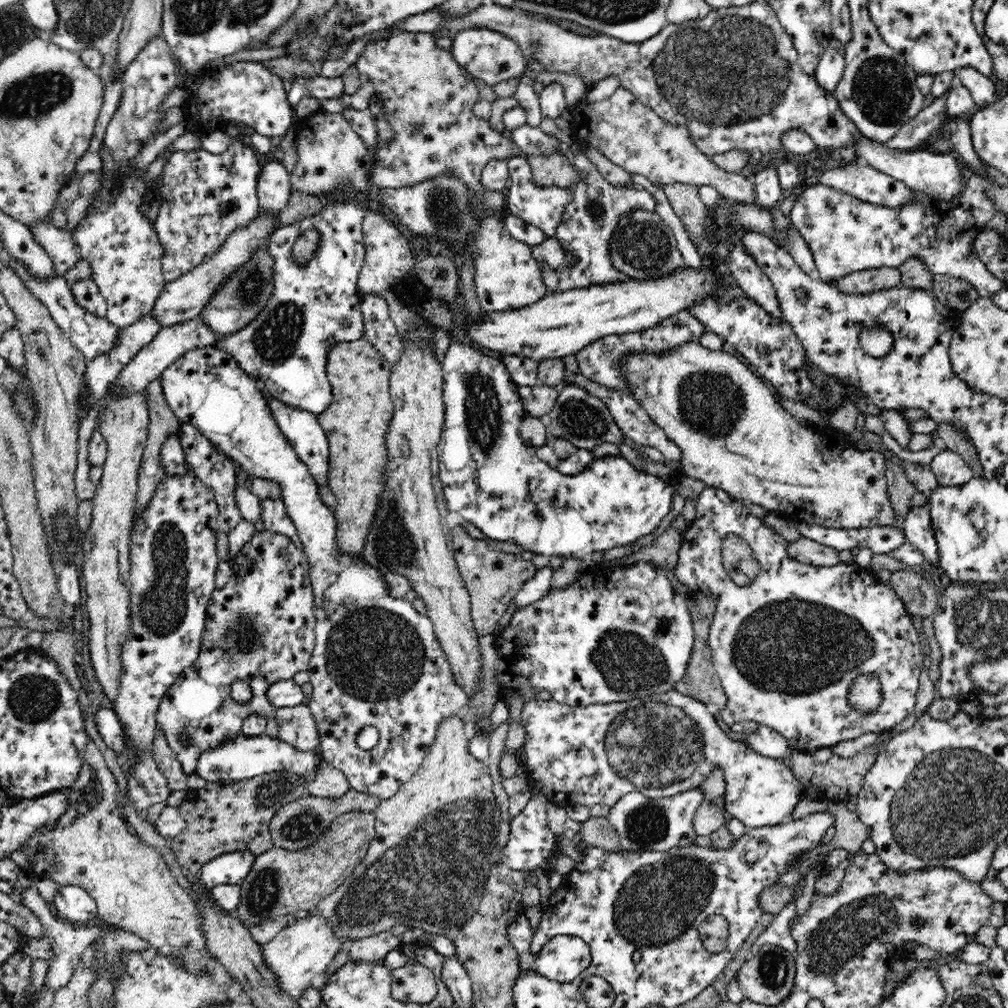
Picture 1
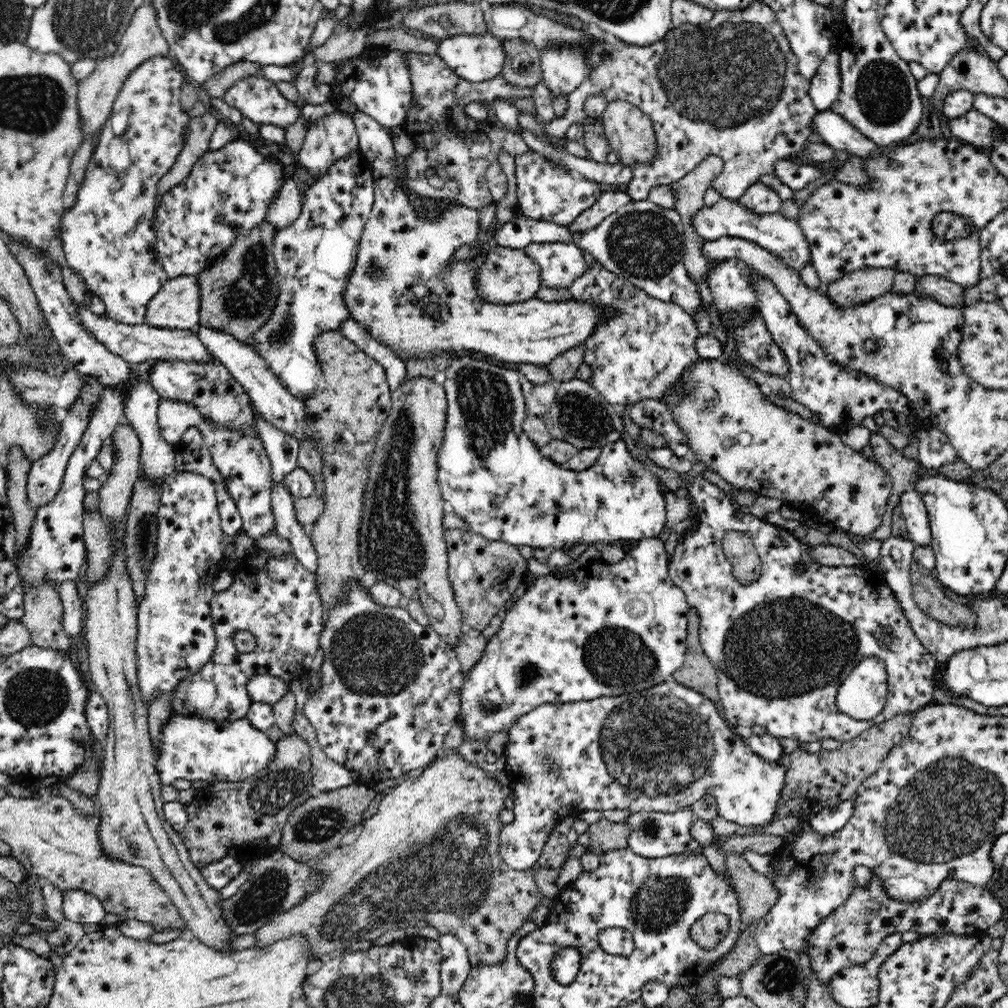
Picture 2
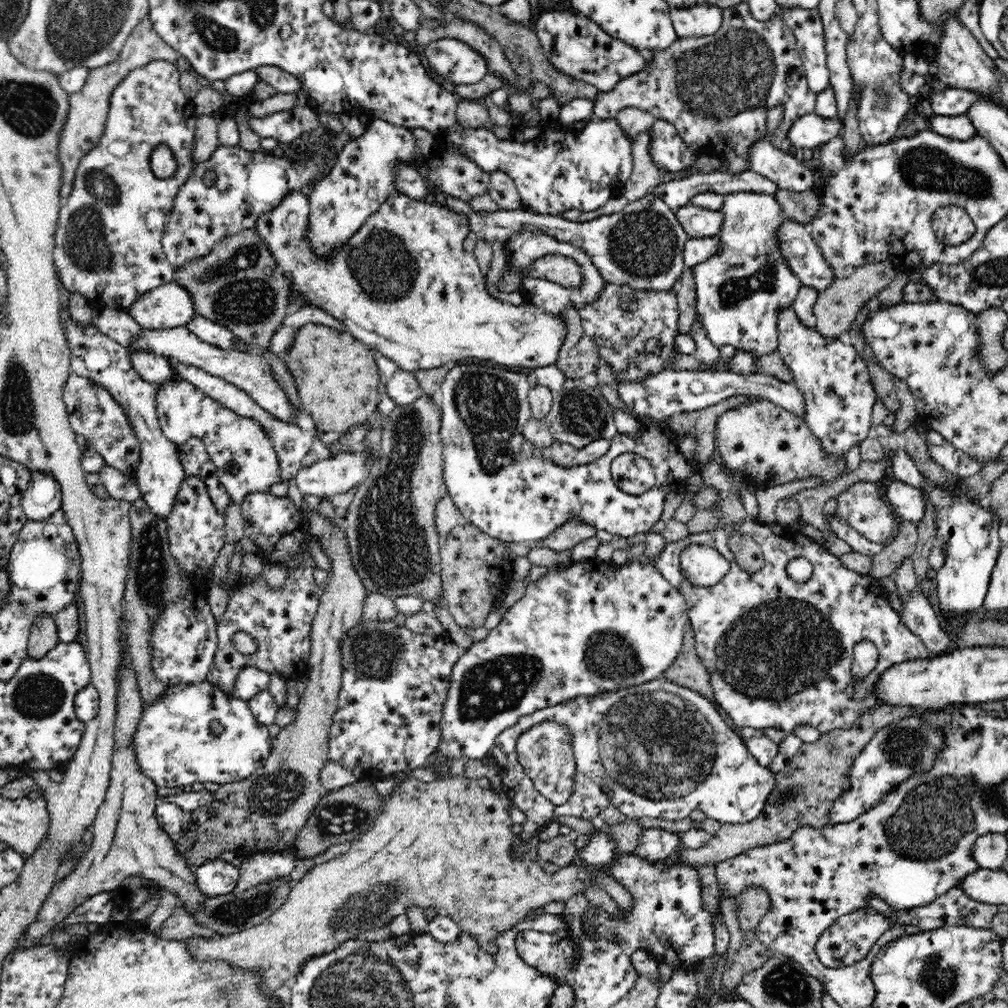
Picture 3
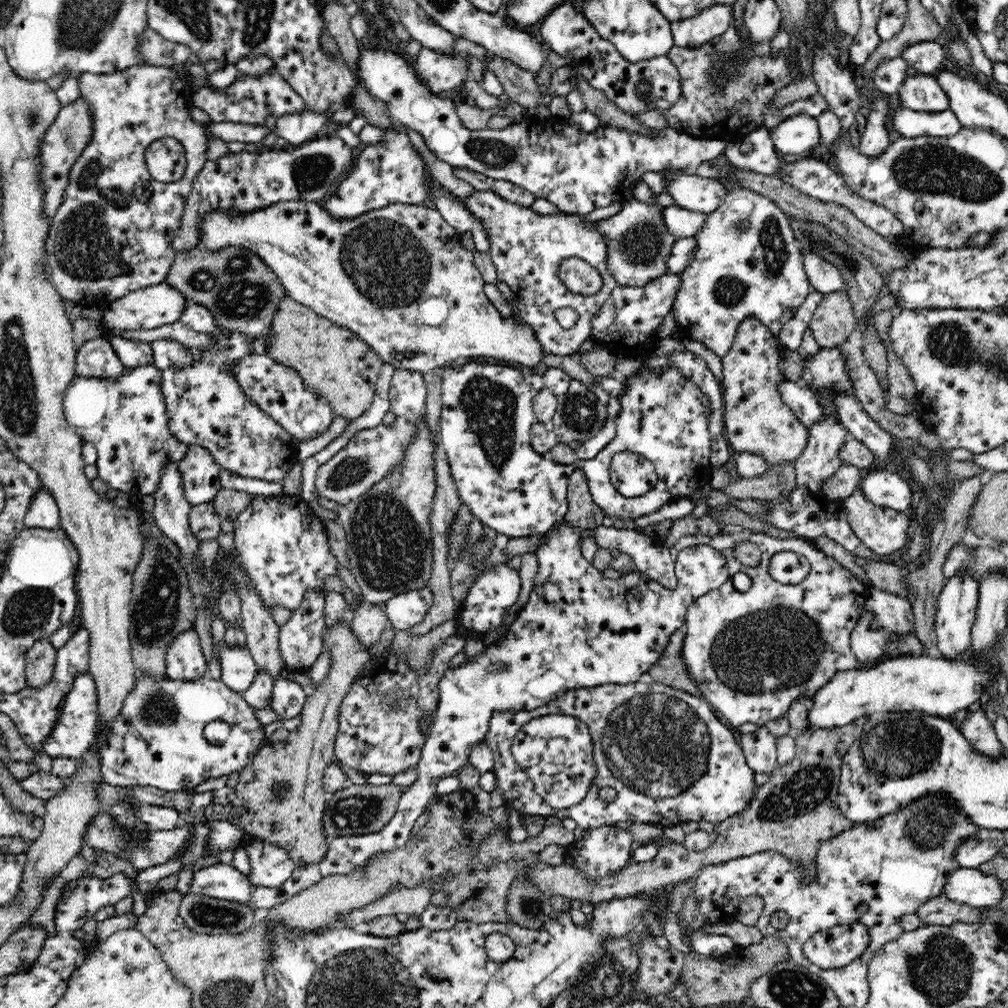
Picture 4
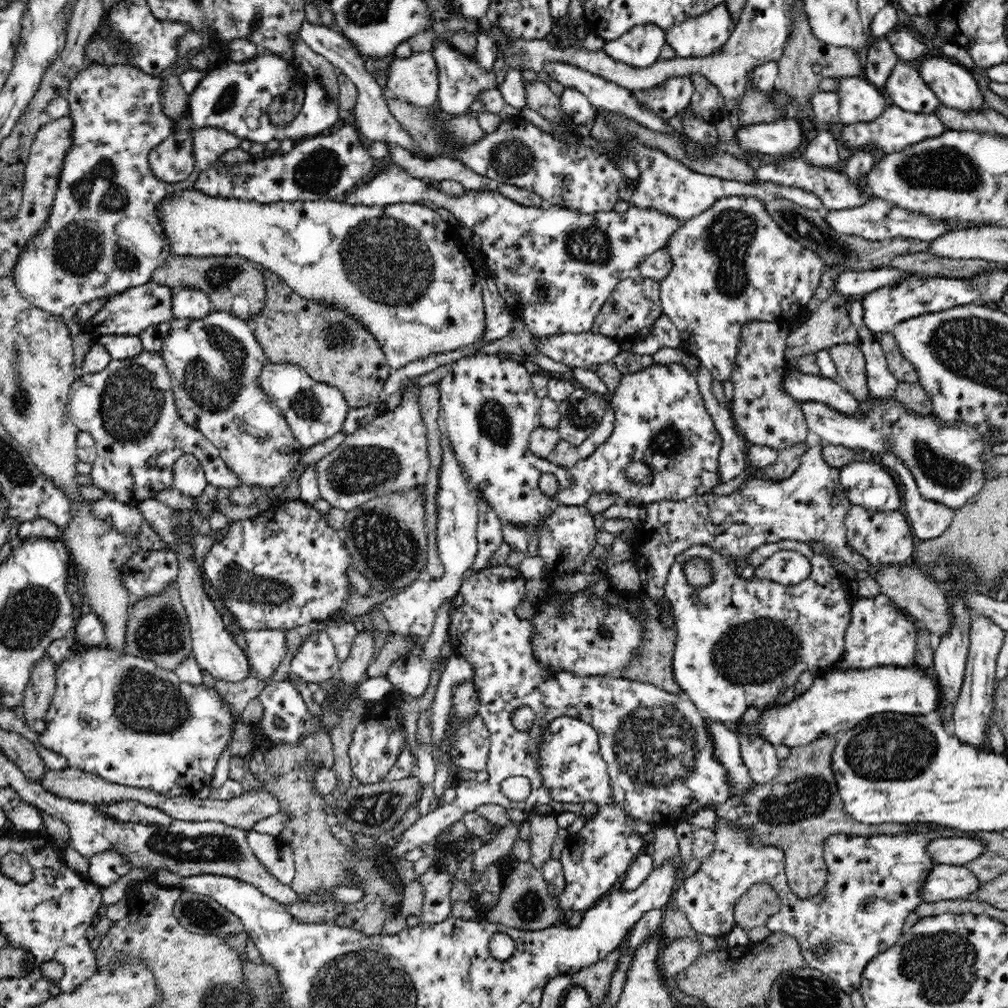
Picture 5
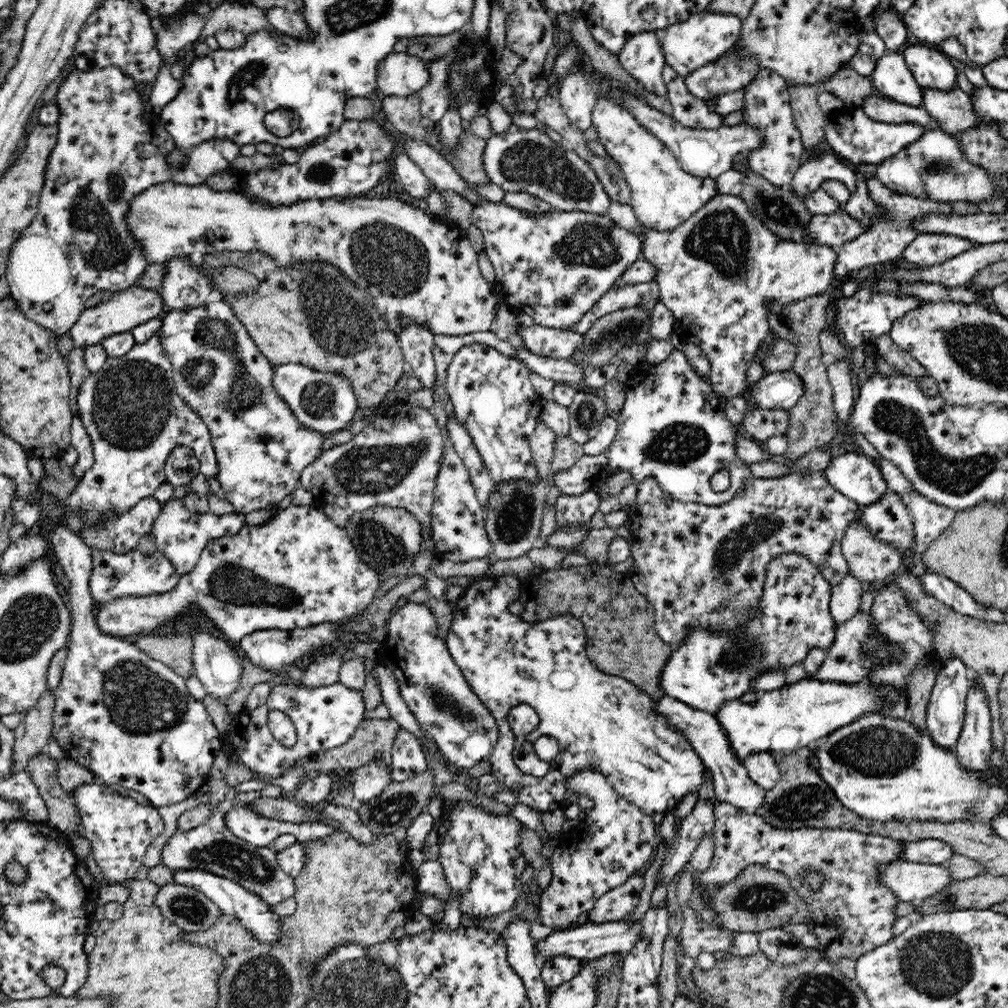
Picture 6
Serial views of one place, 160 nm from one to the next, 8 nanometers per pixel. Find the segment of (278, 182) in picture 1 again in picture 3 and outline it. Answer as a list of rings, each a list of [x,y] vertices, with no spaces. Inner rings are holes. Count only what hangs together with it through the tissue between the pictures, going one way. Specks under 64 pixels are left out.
[[[297,190],[284,195],[278,206],[275,206],[268,213],[262,214],[256,220],[255,228],[258,237],[266,243],[266,247],[272,253],[272,257],[276,259],[278,268],[283,273],[283,276],[292,282],[292,287],[298,289],[298,293],[302,295],[302,299],[307,304],[314,304],[318,308],[331,314],[333,318],[342,322],[345,330],[349,331],[354,338],[361,340],[370,350],[378,352],[385,358],[392,360],[402,370],[413,372],[414,370],[430,370],[440,368],[449,363],[456,364],[465,358],[477,358],[480,360],[488,360],[498,365],[505,365],[506,367],[522,367],[522,368],[538,368],[546,367],[556,364],[563,342],[566,338],[567,325],[561,318],[548,314],[531,304],[522,303],[520,306],[513,304],[506,304],[494,299],[486,289],[486,276],[482,274],[478,262],[473,254],[464,250],[463,242],[470,234],[470,227],[468,227],[468,219],[464,215],[452,212],[447,206],[432,205],[424,203],[423,201],[414,200],[405,194],[396,192],[394,196],[390,196],[388,200],[384,200],[380,204],[380,208],[372,214],[366,223],[344,246],[340,246],[338,254],[334,254],[332,258],[322,258],[313,252],[309,244],[309,215],[310,205],[308,204],[308,195],[304,195]]]

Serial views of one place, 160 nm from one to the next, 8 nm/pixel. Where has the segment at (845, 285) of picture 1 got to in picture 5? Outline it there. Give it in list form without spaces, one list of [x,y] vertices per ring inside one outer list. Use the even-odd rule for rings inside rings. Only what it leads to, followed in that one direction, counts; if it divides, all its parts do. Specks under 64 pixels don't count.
[[[832,294],[826,301],[821,302],[794,331],[787,336],[786,362],[791,364],[803,355],[826,352],[835,344],[855,344],[858,340],[857,328],[852,324],[848,312],[849,299],[842,295]]]

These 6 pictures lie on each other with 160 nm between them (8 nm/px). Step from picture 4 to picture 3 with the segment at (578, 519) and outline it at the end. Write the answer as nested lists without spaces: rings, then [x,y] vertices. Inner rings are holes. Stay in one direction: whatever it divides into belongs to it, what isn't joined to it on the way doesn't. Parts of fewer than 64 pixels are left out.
[[[568,519],[563,525],[552,531],[547,537],[535,542],[535,546],[545,546],[558,552],[562,550],[572,549],[579,542],[587,538],[594,537],[596,528],[588,525],[586,521],[576,521],[576,519]]]

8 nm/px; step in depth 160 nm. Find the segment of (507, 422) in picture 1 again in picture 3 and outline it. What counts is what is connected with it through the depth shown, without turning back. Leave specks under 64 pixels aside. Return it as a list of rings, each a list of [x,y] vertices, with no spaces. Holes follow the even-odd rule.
[[[474,364],[455,365],[444,377],[437,398],[441,412],[439,435],[442,439],[443,479],[447,493],[454,501],[463,521],[480,529],[490,537],[504,542],[528,542],[534,545],[568,519],[586,521],[596,530],[606,530],[616,538],[634,536],[649,531],[660,520],[664,501],[670,492],[686,489],[688,478],[700,471],[696,461],[696,437],[692,433],[679,435],[670,428],[668,420],[656,420],[648,415],[638,417],[639,431],[632,437],[626,433],[616,433],[610,439],[608,450],[594,462],[573,467],[563,467],[546,459],[543,451],[523,435],[523,426],[533,418],[528,394],[530,383],[524,373]],[[623,452],[639,452],[650,461],[656,473],[655,486],[642,496],[632,496],[620,490],[611,475],[611,462]]]

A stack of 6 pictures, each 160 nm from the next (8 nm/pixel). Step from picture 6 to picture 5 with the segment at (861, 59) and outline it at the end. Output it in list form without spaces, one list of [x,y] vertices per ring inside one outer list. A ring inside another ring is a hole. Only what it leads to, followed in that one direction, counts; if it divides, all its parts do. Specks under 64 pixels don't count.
[[[875,38],[863,61],[864,78],[877,88],[882,88],[888,80],[888,75],[899,61],[899,56],[893,51],[886,38]]]

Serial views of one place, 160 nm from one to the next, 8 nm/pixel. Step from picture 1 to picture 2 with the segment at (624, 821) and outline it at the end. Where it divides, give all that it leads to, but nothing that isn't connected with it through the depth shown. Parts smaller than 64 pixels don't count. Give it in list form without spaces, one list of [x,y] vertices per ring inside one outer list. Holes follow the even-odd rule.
[[[686,806],[678,812],[650,812],[648,810],[631,812],[626,820],[626,825],[631,826],[628,848],[644,858],[662,858],[693,852],[700,846],[690,833],[694,819],[695,815],[692,816],[690,806]]]

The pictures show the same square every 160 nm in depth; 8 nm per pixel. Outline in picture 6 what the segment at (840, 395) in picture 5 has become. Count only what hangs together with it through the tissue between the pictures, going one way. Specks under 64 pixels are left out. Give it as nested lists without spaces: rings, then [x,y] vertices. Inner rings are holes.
[[[795,372],[768,373],[749,390],[749,400],[762,410],[791,409],[803,393],[803,382]]]

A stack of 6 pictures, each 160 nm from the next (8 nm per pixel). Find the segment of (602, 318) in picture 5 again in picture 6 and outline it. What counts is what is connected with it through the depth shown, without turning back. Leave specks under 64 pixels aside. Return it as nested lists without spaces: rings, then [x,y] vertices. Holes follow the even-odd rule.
[[[655,280],[621,288],[613,287],[596,301],[596,304],[576,322],[572,330],[578,334],[584,334],[598,318],[609,312],[628,307],[640,307],[651,314],[659,298],[659,287]]]

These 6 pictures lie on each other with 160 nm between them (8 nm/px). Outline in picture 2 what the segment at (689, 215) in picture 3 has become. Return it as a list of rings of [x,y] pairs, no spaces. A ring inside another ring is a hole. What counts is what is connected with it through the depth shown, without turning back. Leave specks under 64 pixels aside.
[[[722,197],[714,206],[704,207],[696,211],[692,218],[692,227],[704,241],[714,241],[730,236],[744,238],[754,242],[768,253],[776,255],[788,269],[801,271],[811,262],[811,251],[806,236],[797,220],[785,218],[779,212],[758,215],[740,204],[739,200]]]

